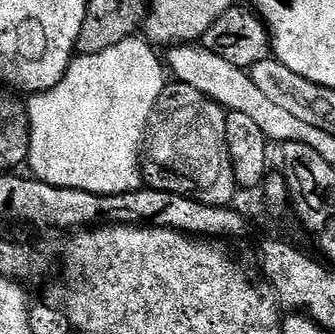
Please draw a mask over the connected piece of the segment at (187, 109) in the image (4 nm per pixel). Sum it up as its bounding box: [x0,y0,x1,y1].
[145,84,237,206]

